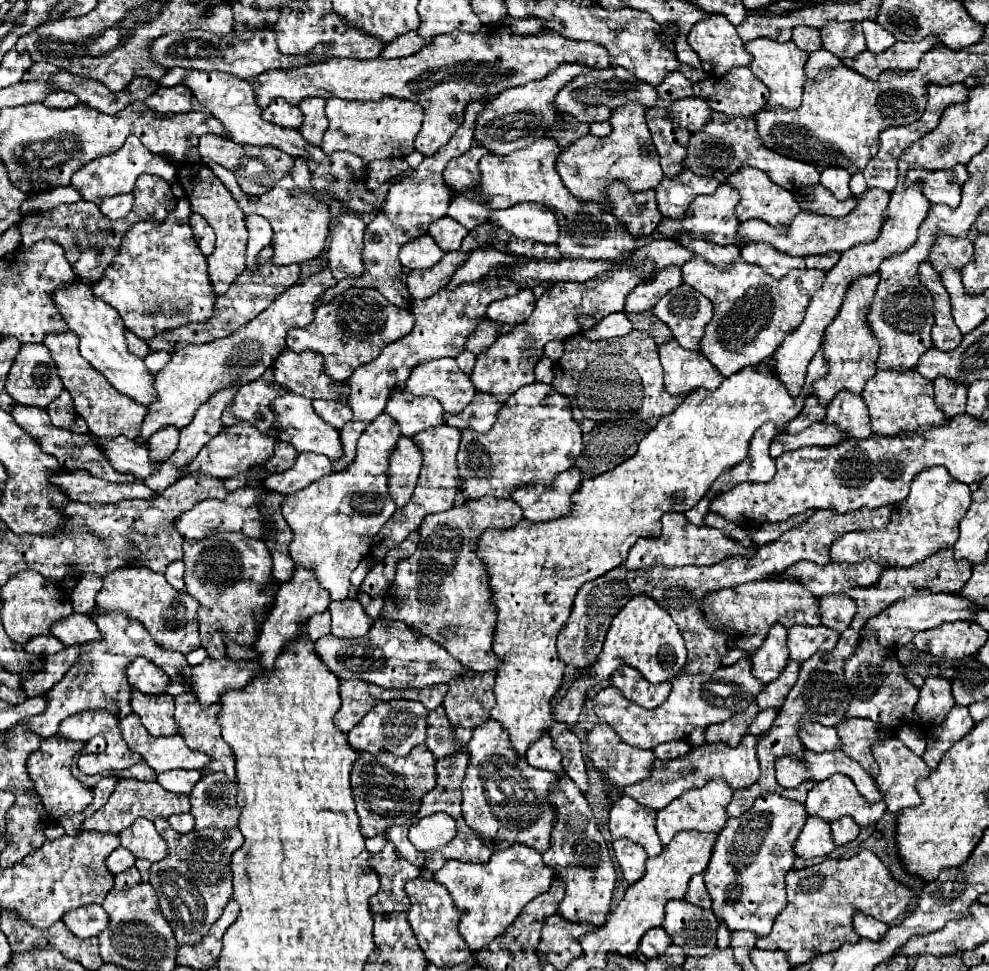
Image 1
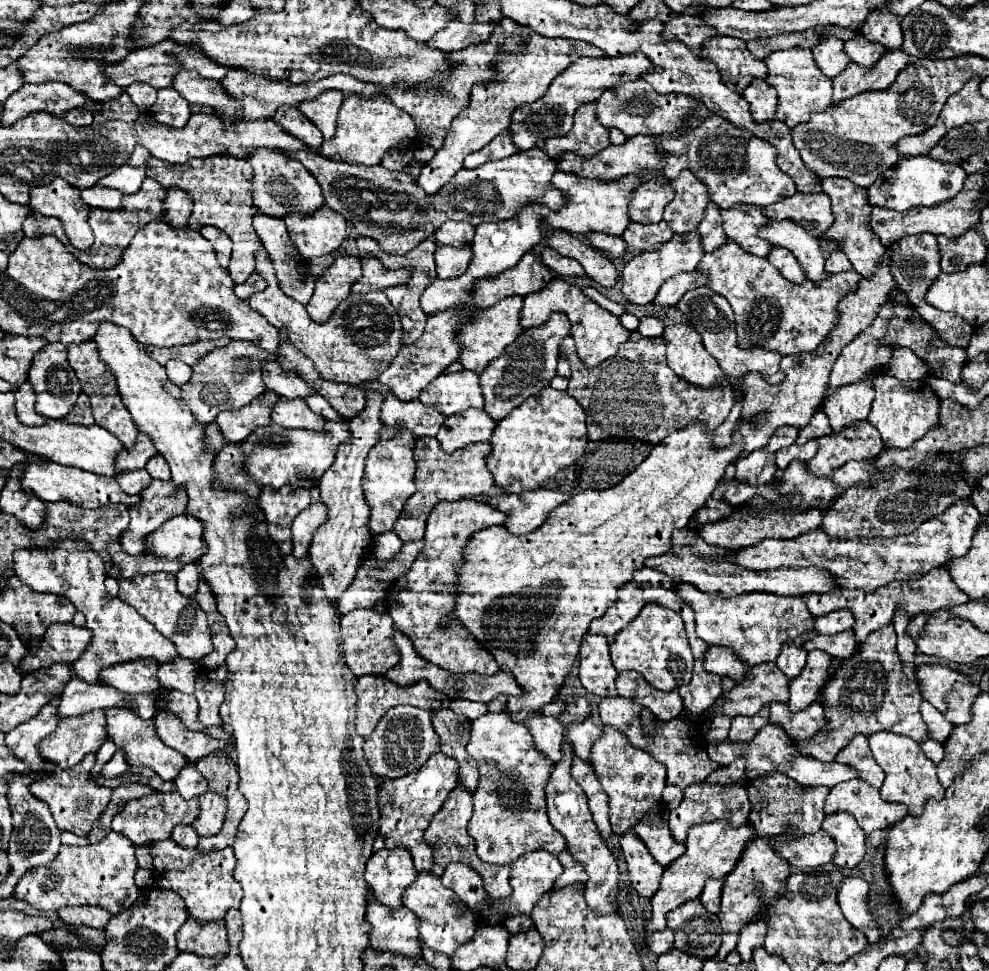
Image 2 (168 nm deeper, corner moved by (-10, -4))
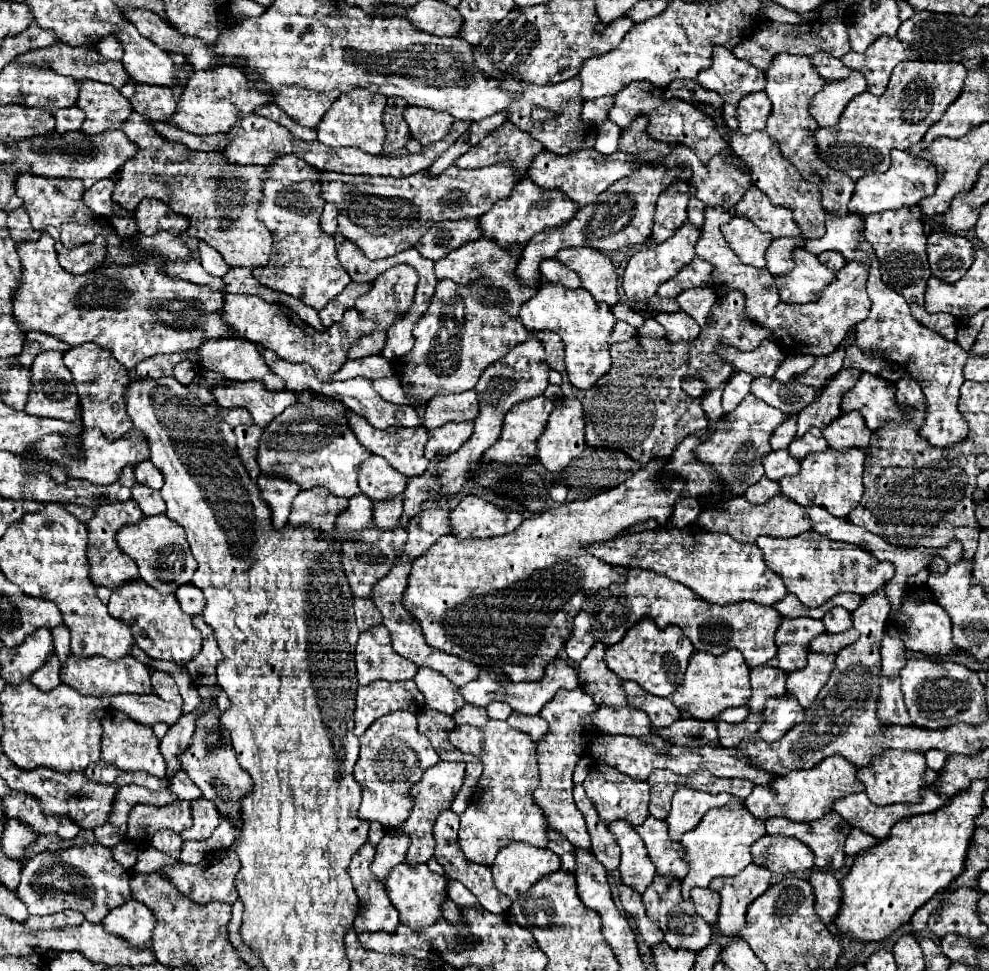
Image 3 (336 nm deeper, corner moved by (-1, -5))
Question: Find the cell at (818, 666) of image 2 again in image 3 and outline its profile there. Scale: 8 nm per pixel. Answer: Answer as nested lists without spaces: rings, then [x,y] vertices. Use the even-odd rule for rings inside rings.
[[[809,652],[809,662],[805,668],[795,670],[787,676],[787,694],[797,698],[803,708],[809,708],[819,690],[825,686],[835,664],[835,654]]]

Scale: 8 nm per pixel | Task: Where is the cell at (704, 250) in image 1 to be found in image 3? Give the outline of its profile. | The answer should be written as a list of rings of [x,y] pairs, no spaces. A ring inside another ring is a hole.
[[[691,190],[691,202],[687,206],[687,214],[689,214],[689,222],[695,228],[703,228],[703,222],[705,222],[705,206],[703,206],[703,202],[699,202],[695,198],[695,192],[693,190]]]

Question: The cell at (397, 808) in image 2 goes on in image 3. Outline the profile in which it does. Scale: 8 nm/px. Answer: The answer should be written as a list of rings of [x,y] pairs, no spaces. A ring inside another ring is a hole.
[[[441,760],[435,766],[431,766],[427,770],[427,774],[423,774],[423,778],[409,790],[409,798],[413,800],[413,812],[397,828],[397,832],[407,834],[411,838],[405,864],[409,864],[409,866],[425,864],[433,856],[433,848],[435,848],[433,824],[435,824],[435,818],[439,816],[439,810],[449,808],[451,798],[455,798],[455,794],[459,792],[461,784],[463,784],[463,776],[465,776],[465,762],[443,762]]]

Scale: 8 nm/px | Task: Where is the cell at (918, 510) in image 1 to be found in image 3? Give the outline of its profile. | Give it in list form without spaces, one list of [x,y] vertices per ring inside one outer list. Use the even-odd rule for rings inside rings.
[[[807,530],[793,538],[761,536],[757,538],[757,546],[763,552],[767,568],[777,572],[783,578],[787,590],[797,594],[797,598],[809,608],[821,606],[839,592],[869,596],[881,590],[883,584],[889,582],[895,574],[895,566],[891,562],[881,562],[855,544],[831,540],[815,530]]]

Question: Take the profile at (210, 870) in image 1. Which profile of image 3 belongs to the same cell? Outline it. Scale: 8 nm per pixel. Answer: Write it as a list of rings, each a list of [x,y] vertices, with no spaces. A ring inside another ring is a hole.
[[[221,850],[219,854],[211,854],[203,858],[201,864],[185,864],[185,862],[175,862],[169,866],[163,866],[161,872],[167,876],[167,880],[189,900],[195,904],[209,904],[209,902],[225,902],[233,904],[237,900],[237,890],[233,886],[235,874],[239,870],[239,860],[235,858],[233,850]]]

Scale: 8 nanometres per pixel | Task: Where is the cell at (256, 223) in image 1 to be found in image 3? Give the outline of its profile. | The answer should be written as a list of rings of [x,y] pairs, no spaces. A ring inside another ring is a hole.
[[[225,294],[223,318],[227,318],[227,326],[231,326],[233,330],[239,330],[239,334],[243,334],[249,342],[253,340],[255,344],[263,342],[263,346],[271,346],[271,350],[277,352],[279,358],[287,362],[309,364],[321,382],[331,382],[333,376],[341,370],[341,366],[349,360],[351,344],[371,334],[379,324],[377,320],[363,318],[359,310],[349,308],[343,314],[341,322],[335,322],[327,330],[317,330],[311,324],[303,322],[291,310],[285,310],[285,306],[269,304],[263,298],[249,296],[249,294]]]

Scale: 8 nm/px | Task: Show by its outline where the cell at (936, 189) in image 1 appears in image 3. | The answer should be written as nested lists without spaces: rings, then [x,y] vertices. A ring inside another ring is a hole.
[[[891,150],[891,168],[883,174],[863,176],[855,184],[855,192],[851,196],[849,210],[855,210],[855,212],[861,212],[867,216],[867,214],[877,214],[877,212],[885,212],[885,210],[901,210],[905,206],[913,208],[923,198],[935,194],[937,180],[939,180],[939,172],[931,162],[911,156],[903,150]]]

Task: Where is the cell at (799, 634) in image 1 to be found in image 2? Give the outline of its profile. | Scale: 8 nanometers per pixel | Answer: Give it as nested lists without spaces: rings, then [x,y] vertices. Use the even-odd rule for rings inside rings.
[[[852,629],[842,631],[838,635],[816,635],[812,641],[804,643],[806,651],[820,649],[820,651],[836,657],[836,659],[852,657],[856,653],[856,647],[858,647],[858,641],[856,641],[856,635]]]

